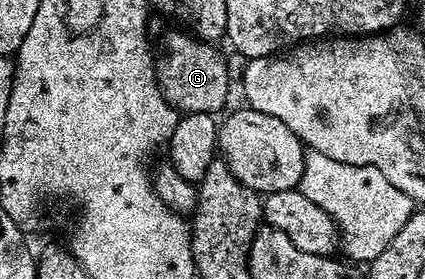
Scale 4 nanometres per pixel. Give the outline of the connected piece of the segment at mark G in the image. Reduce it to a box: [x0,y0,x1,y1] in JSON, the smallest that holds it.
[157,33,229,115]

